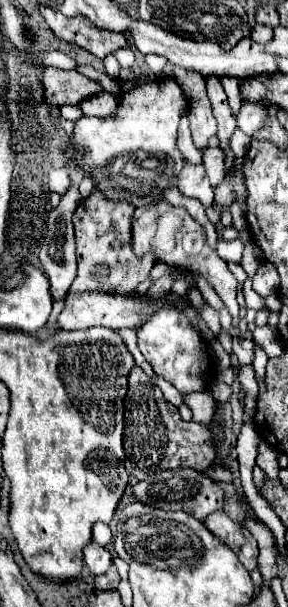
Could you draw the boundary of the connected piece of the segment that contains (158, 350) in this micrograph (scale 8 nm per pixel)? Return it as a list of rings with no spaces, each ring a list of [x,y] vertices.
[[[168,309],[154,313],[138,331],[138,347],[146,361],[152,365],[152,369],[168,383],[172,383],[180,393],[200,391],[204,387],[200,371],[208,369],[210,353],[206,343],[202,343],[200,335],[194,331],[190,321],[180,311]]]

